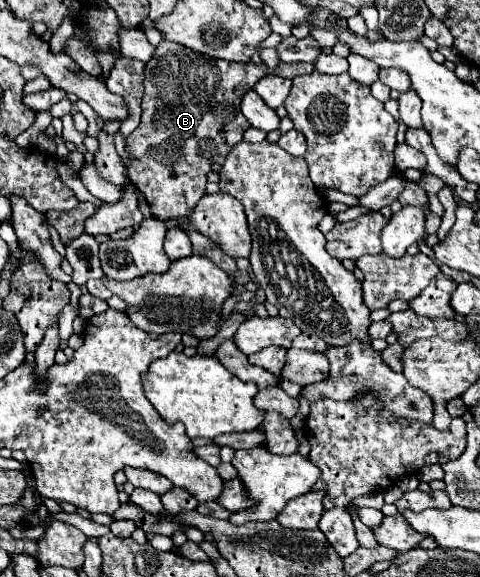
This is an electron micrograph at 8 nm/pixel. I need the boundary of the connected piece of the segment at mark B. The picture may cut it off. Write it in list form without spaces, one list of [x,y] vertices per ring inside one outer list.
[[[160,41],[152,59],[146,63],[146,79],[144,79],[144,97],[142,97],[142,121],[136,131],[126,139],[128,151],[128,179],[136,185],[136,189],[146,197],[152,209],[152,217],[166,219],[184,219],[198,199],[206,193],[206,177],[210,171],[218,171],[224,163],[224,157],[230,149],[242,141],[244,131],[250,127],[246,117],[240,111],[240,99],[244,91],[252,89],[254,83],[270,73],[280,77],[294,79],[298,75],[308,75],[314,71],[312,63],[280,63],[276,71],[270,71],[266,65],[254,63],[228,63],[224,59],[204,57],[192,49],[186,49],[174,41]]]

